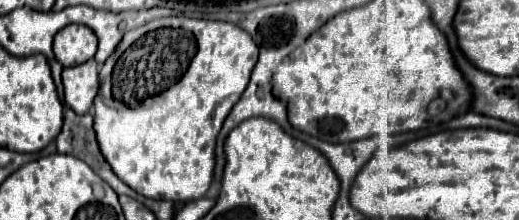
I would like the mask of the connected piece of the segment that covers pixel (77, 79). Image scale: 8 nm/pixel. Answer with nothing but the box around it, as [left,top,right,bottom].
[63,59,99,115]

